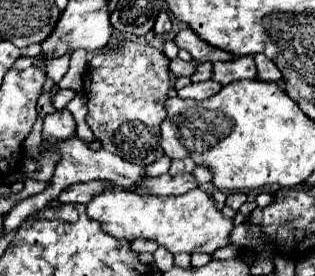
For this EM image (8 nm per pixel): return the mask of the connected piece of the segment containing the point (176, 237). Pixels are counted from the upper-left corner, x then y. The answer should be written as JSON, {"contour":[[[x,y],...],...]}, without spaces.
{"contour":[[[108,189],[94,195],[86,205],[90,219],[98,221],[102,229],[116,239],[152,239],[166,247],[170,253],[214,253],[216,249],[230,245],[230,233],[234,229],[232,219],[224,217],[210,195],[202,189],[192,189],[180,197],[160,199],[156,195],[140,197],[124,189]]]}

